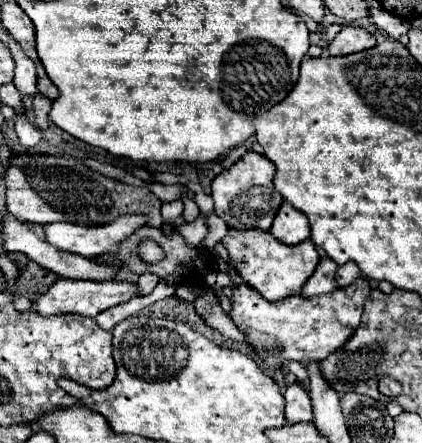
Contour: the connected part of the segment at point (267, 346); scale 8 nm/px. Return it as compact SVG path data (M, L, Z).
M363 277L345 289L335 289L329 295L289 295L281 301L267 301L255 289L237 285L231 295L231 319L243 331L247 343L255 349L263 363L267 363L273 371L281 371L283 361L297 361L305 365L309 361L321 361L337 351L357 329L369 293L371 285Z

